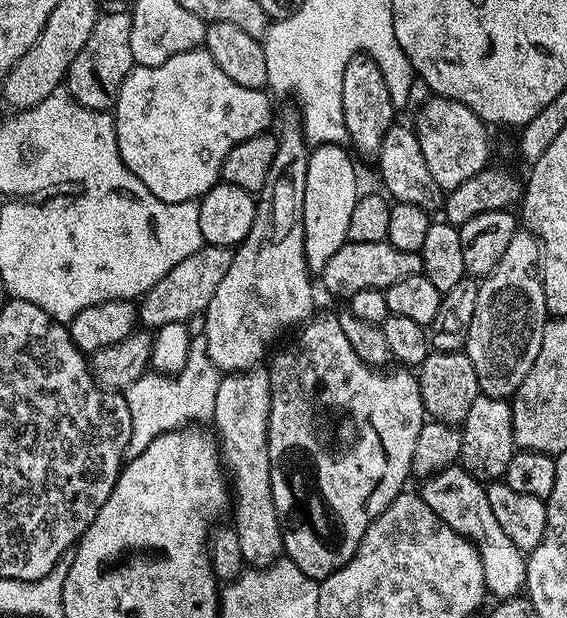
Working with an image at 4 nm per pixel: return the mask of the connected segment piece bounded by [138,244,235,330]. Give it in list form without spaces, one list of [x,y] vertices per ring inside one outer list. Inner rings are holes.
[[[201,245],[194,254],[188,255],[174,270],[164,275],[151,291],[145,293],[138,308],[139,323],[145,329],[157,330],[172,323],[187,323],[192,316],[207,311],[210,299],[232,265],[234,256],[232,248]]]

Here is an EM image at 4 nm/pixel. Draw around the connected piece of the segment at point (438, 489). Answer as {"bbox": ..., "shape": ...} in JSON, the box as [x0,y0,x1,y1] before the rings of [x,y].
{"bbox":[418,466,524,598],"shape":[[[449,466],[427,477],[418,488],[418,495],[456,532],[461,532],[469,540],[475,542],[480,551],[480,561],[484,564],[484,587],[489,593],[497,592],[497,597],[507,598],[517,595],[524,584],[524,564],[520,561],[522,550],[502,534],[502,526],[498,526],[498,518],[494,518],[494,510],[490,510],[490,498],[487,487],[479,484],[467,467]]]}

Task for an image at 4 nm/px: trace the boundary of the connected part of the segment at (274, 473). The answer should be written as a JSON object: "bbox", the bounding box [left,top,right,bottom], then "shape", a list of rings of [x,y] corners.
{"bbox":[268,312,413,582],"shape":[[[324,312],[319,315],[313,315],[300,330],[300,337],[296,340],[293,348],[288,348],[273,364],[270,364],[270,414],[268,415],[268,461],[270,462],[270,482],[272,483],[272,497],[274,498],[274,510],[280,515],[280,523],[282,525],[282,535],[284,538],[283,551],[286,553],[287,559],[293,560],[298,566],[298,570],[305,572],[307,576],[311,576],[313,580],[319,582],[324,577],[334,574],[342,566],[346,566],[346,562],[350,562],[352,555],[360,549],[362,538],[366,534],[366,530],[372,523],[381,516],[390,506],[390,502],[394,502],[394,498],[400,492],[405,491],[408,476],[413,475],[412,460],[408,456],[382,456],[378,438],[374,432],[370,432],[368,424],[364,424],[366,420],[358,418],[358,408],[360,400],[366,400],[366,384],[370,388],[370,374],[366,374],[362,364],[365,358],[354,350],[354,346],[350,345],[350,340],[343,333],[339,317],[333,312]]]}

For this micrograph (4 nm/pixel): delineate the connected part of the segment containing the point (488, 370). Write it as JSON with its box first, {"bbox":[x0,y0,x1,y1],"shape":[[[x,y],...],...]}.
{"bbox":[466,230,549,398],"shape":[[[518,230],[510,238],[510,246],[506,246],[502,262],[477,287],[476,308],[468,327],[466,351],[476,368],[483,395],[504,398],[519,389],[534,366],[534,358],[538,358],[538,350],[542,350],[542,334],[549,319],[542,279],[542,245],[531,231]]]}

